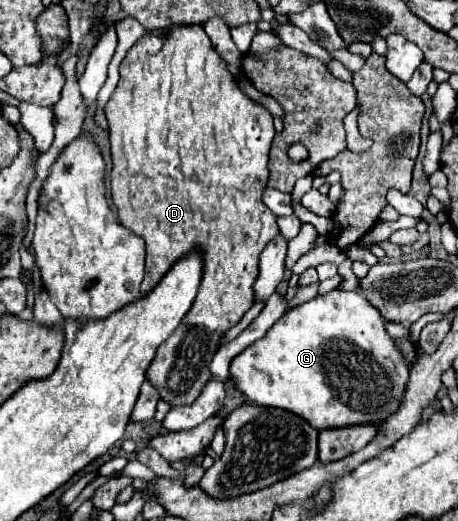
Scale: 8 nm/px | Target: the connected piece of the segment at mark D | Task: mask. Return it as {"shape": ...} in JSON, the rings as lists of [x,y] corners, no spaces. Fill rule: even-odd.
{"shape":[[[170,23],[162,35],[154,35],[152,31],[148,31],[144,37],[140,37],[130,47],[124,61],[120,63],[118,87],[114,89],[110,101],[106,103],[104,113],[108,119],[110,145],[112,145],[112,149],[110,149],[110,155],[112,155],[112,171],[110,171],[112,199],[118,209],[120,223],[126,225],[128,229],[132,229],[136,235],[140,235],[146,241],[146,277],[142,281],[142,295],[146,295],[152,289],[152,285],[156,285],[164,277],[164,273],[172,267],[174,261],[178,261],[182,255],[192,251],[196,245],[202,247],[202,251],[204,251],[204,277],[202,277],[196,301],[194,301],[192,309],[184,315],[184,321],[180,321],[178,329],[158,347],[158,353],[148,367],[148,379],[152,379],[152,385],[158,387],[160,399],[168,401],[174,407],[188,405],[200,395],[202,387],[210,379],[210,361],[216,353],[220,337],[230,327],[234,327],[242,319],[242,315],[254,305],[252,285],[254,285],[254,279],[258,277],[258,269],[256,269],[258,257],[260,257],[264,245],[268,245],[268,241],[272,241],[272,237],[276,237],[276,233],[280,233],[278,225],[276,225],[276,215],[272,215],[272,211],[262,203],[264,189],[268,187],[268,151],[270,151],[270,143],[276,135],[274,133],[274,117],[270,115],[270,111],[264,105],[256,103],[240,89],[236,77],[228,69],[228,63],[222,61],[220,53],[214,49],[212,39],[206,35],[202,25],[176,25],[176,23]]]}

